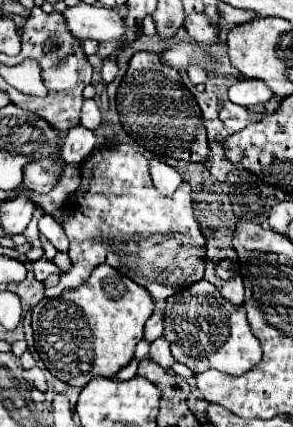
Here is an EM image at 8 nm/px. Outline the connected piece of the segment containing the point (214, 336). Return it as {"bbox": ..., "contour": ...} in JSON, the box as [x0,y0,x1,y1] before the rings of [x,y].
{"bbox":[164,279,262,375],"contour":[[[204,279],[194,283],[192,289],[190,305],[170,303],[164,307],[164,337],[172,345],[174,359],[190,367],[196,375],[208,369],[218,369],[228,375],[242,375],[258,365],[262,359],[262,347],[246,321],[246,309],[226,301],[220,291]]]}

